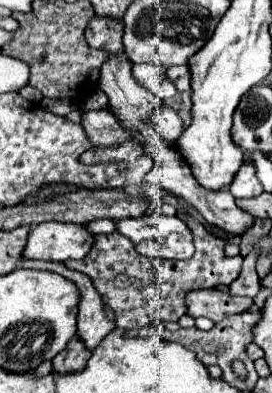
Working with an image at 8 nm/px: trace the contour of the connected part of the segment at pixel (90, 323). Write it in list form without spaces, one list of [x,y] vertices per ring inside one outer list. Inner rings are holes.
[[[23,261],[23,267],[59,273],[79,287],[81,303],[79,303],[79,317],[77,317],[77,323],[79,323],[77,335],[79,335],[79,339],[83,339],[83,343],[89,351],[93,351],[95,345],[99,341],[103,341],[103,337],[107,337],[107,333],[111,329],[115,329],[113,309],[103,303],[101,295],[97,293],[97,289],[93,287],[93,283],[87,275],[83,275],[79,271],[71,271],[63,263],[53,263],[53,261]]]

